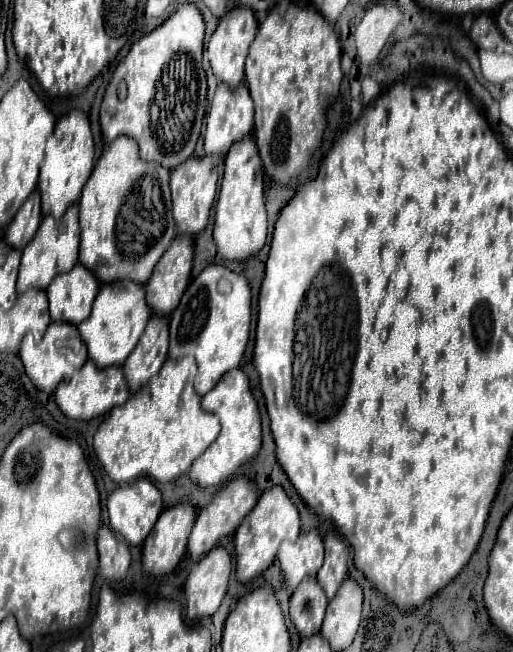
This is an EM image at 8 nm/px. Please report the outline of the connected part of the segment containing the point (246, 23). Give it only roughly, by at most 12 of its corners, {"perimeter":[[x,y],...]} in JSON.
{"perimeter":[[246,7],[220,19],[206,47],[218,81],[242,83],[258,21]]}

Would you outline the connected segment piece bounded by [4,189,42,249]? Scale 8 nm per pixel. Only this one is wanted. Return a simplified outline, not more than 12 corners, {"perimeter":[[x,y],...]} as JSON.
{"perimeter":[[40,191],[6,225],[6,241],[22,249],[42,219]]}

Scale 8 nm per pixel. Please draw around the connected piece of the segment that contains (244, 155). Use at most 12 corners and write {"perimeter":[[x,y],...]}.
{"perimeter":[[252,135],[232,145],[214,205],[224,259],[266,243],[264,169]]}

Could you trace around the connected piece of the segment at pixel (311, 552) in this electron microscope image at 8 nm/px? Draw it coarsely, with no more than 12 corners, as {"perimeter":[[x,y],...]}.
{"perimeter":[[318,529],[284,541],[278,561],[290,591],[324,561]]}

